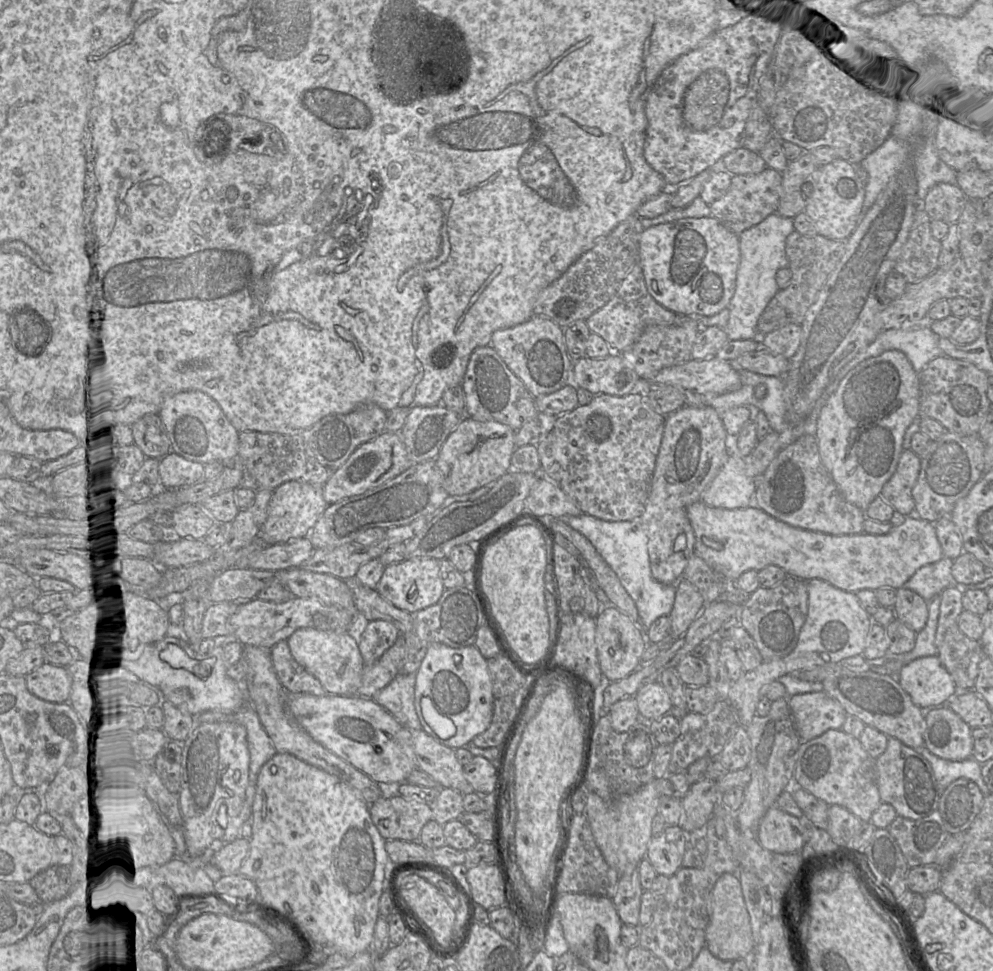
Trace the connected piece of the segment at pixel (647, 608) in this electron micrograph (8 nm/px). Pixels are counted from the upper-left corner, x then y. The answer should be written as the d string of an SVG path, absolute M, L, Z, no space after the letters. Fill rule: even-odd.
M584 513L579 516L556 519L566 519L572 529L585 536L615 572L636 605L644 634L657 618L670 615L674 605L676 585L660 583L652 576L647 546L648 538L640 519L605 521Z

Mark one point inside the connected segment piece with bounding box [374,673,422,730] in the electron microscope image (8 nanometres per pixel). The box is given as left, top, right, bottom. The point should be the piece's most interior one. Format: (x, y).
(398, 698)

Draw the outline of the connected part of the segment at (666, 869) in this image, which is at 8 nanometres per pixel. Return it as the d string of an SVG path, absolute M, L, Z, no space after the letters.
M667 825L659 836L651 838L648 843L645 857L652 864L657 874L663 874L670 877L682 867L686 842L687 832L685 832L680 825Z

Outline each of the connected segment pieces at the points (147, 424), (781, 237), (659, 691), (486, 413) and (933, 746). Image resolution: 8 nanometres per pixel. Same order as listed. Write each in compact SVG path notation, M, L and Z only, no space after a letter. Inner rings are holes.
M147 414L131 427L134 448L146 458L162 459L171 452L165 428L158 414Z
M774 213L739 234L740 263L735 293L727 307L730 313L725 327L729 340L749 340L758 337L758 319L779 290L776 273L779 269L788 267L785 243L793 231L793 219Z
M658 681L648 683L635 694L640 719L651 722L671 712L673 705L668 692Z
M491 345L477 347L472 352L461 385L465 393L465 416L497 421L517 431L538 414L535 398Z
M946 705L929 707L933 709L930 709L925 713L926 729L923 734L925 746L929 749L929 751L938 757L951 761L961 761L969 757L972 757L972 728L958 714L956 714Z

